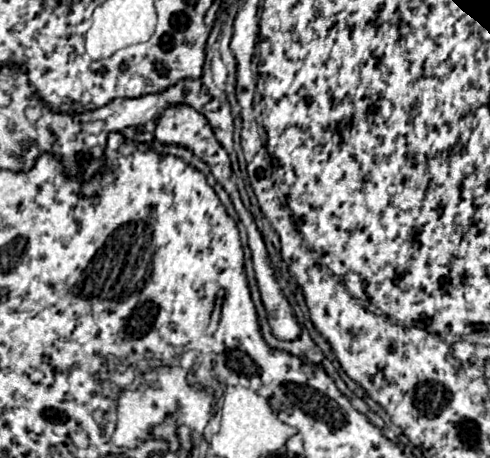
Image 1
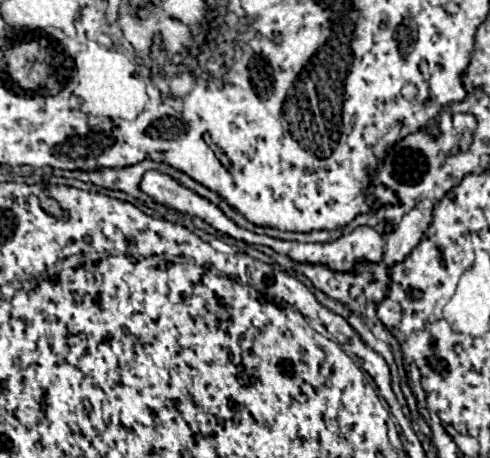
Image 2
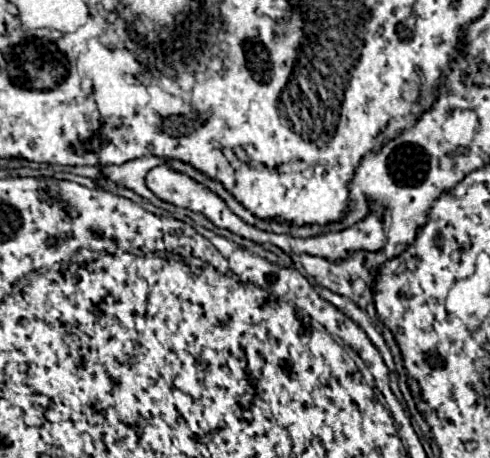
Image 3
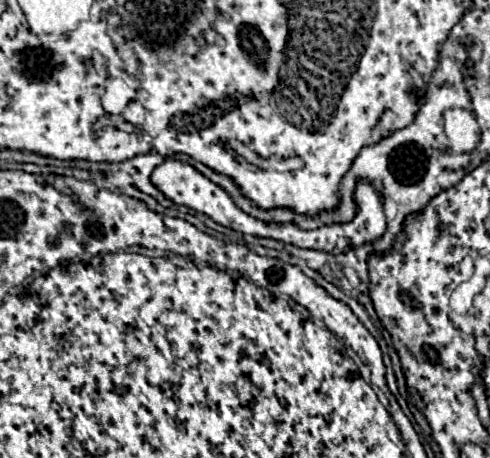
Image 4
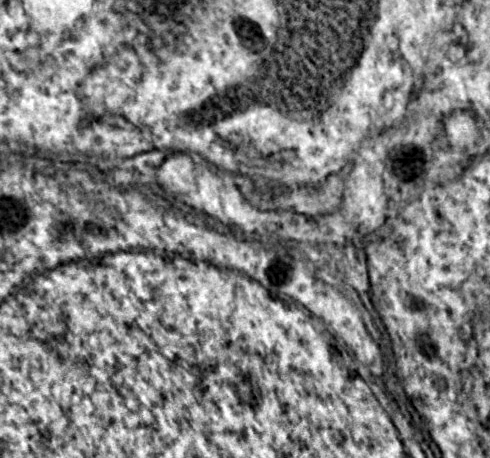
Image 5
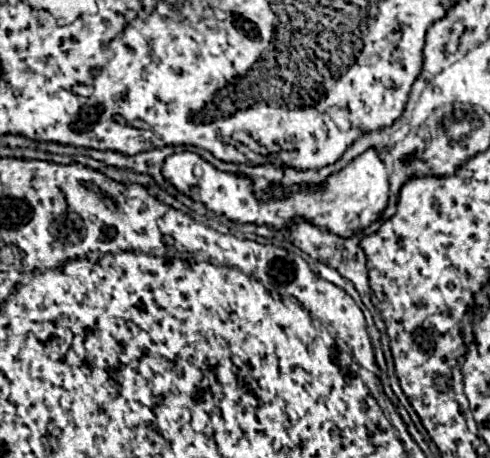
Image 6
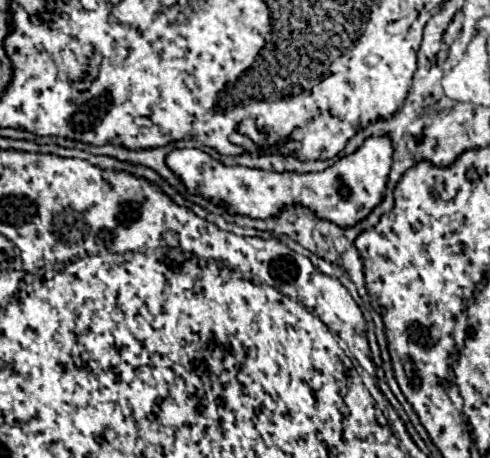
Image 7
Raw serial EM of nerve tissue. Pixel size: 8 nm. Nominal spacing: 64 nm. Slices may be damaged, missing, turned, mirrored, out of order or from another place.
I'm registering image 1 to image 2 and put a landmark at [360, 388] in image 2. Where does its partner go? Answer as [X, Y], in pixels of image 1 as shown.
[267, 35]

